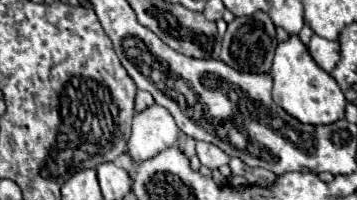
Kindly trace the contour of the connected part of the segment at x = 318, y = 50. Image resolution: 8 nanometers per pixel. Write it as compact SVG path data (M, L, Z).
M313 34L311 42L307 44L307 50L311 58L317 62L317 66L325 72L331 72L331 68L335 68L335 64L339 62L339 42L331 42Z

